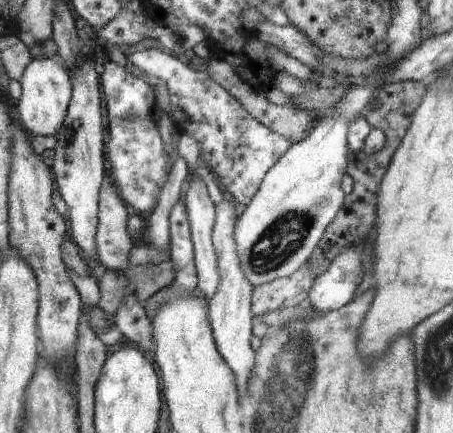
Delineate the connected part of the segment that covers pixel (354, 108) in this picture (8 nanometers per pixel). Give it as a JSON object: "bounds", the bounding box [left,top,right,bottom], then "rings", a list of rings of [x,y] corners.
{"bounds":[233,73,383,287],"rings":[[[373,73],[365,81],[365,85],[346,89],[346,94],[321,114],[309,135],[291,144],[267,172],[251,203],[240,209],[233,239],[249,285],[259,287],[275,278],[293,275],[309,260],[321,235],[341,209],[345,199],[341,181],[351,152],[346,143],[347,129],[355,117],[369,110],[375,91],[383,87],[383,73]]]}

